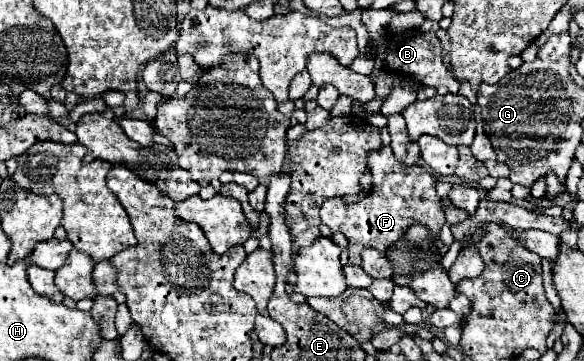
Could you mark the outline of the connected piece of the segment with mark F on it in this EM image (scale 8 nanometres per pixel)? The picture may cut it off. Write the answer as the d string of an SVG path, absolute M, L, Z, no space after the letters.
M380 147L378 151L372 151L368 155L366 167L372 173L372 189L368 195L364 195L355 203L346 202L340 197L329 198L320 208L321 222L328 225L332 233L340 231L348 237L348 263L360 267L364 247L382 253L396 247L396 243L406 235L406 231L418 223L430 231L430 235L434 237L434 249L444 255L446 247L440 241L440 229L444 227L446 219L440 207L442 201L434 189L436 179L422 167L402 167L402 163L394 159L390 147Z

